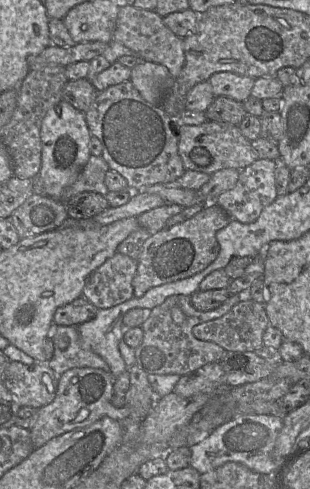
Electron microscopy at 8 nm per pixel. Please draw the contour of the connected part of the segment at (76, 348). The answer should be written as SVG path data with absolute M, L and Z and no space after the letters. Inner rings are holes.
M53 324L47 337L52 338L54 342L54 354L46 364L58 375L72 368L81 367L97 368L111 374L109 365L99 355L82 348L77 327ZM64 336L69 337L70 344L62 350L60 341Z

